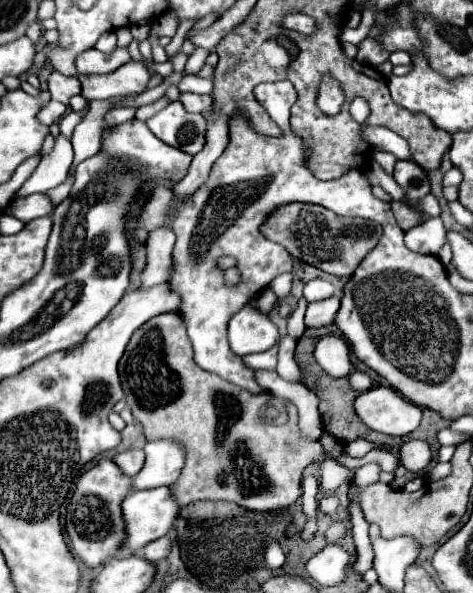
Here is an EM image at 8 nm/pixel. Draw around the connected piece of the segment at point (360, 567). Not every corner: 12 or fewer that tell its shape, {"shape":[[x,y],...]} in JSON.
{"shape":[[357,498],[349,500],[357,560],[351,570],[363,574],[373,564],[367,522]]}

